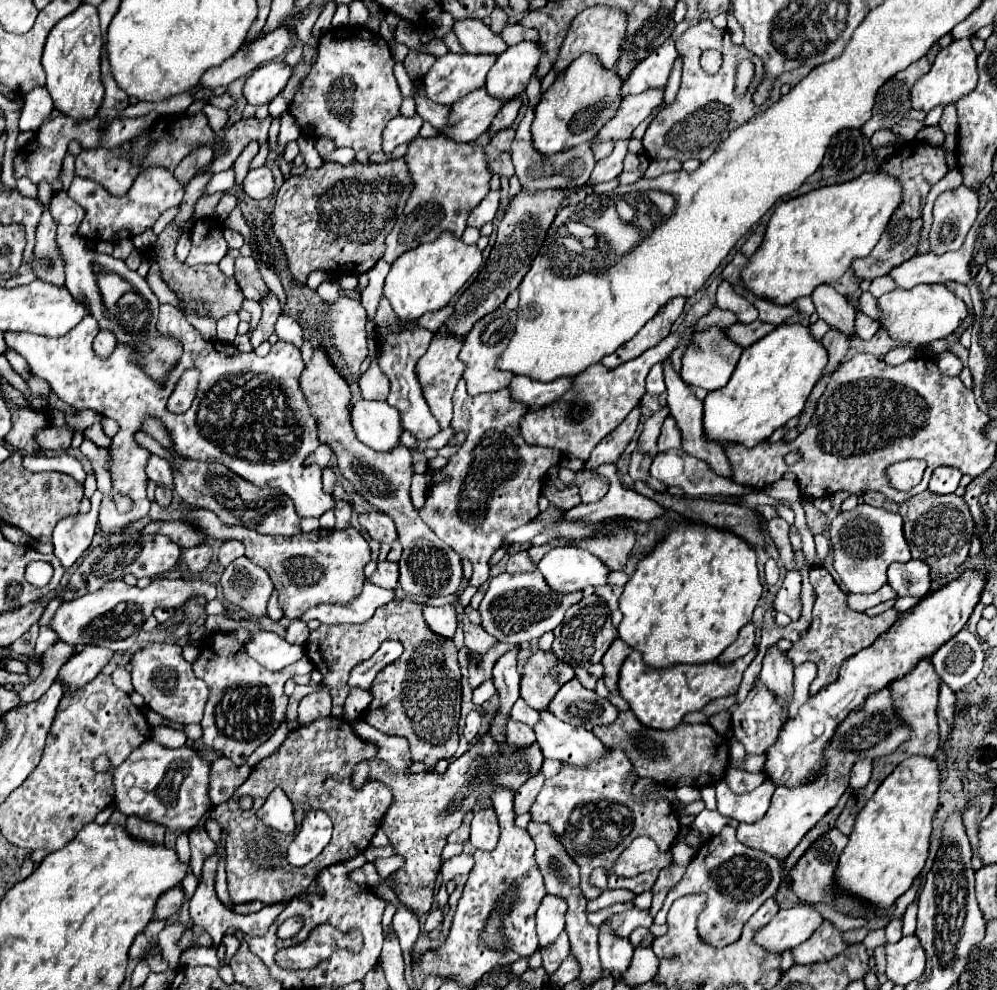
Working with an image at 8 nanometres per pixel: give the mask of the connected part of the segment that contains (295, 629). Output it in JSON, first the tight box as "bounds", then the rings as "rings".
{"bounds":[287,620,309,644],"rings":[[[293,620],[293,624],[287,628],[287,636],[289,642],[293,644],[305,644],[309,638],[309,626],[303,620]]]}

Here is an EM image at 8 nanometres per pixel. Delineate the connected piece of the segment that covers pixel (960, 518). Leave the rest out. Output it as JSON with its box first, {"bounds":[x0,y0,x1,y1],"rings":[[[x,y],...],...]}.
{"bounds":[885,490,973,580],"rings":[[[925,490],[923,494],[917,494],[915,498],[903,504],[893,504],[893,502],[885,502],[885,504],[891,512],[901,512],[901,518],[905,516],[903,530],[907,544],[911,548],[911,558],[927,562],[927,566],[931,568],[931,580],[939,580],[943,576],[953,574],[965,562],[973,538],[973,522],[969,508],[961,496],[957,494],[939,496]]]}

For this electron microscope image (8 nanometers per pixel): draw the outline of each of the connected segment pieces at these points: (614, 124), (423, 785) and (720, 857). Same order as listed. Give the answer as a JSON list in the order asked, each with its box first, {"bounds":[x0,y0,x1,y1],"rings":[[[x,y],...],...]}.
[{"bounds":[595,90,665,140],"rings":[[[647,90],[643,94],[631,96],[627,94],[621,102],[619,112],[611,122],[607,122],[595,140],[621,140],[621,138],[631,138],[633,130],[647,118],[651,112],[663,102],[663,92],[665,90]]]},{"bounds":[351,720,545,916],"rings":[[[353,720],[351,728],[357,736],[373,742],[379,748],[375,758],[371,758],[369,762],[359,762],[353,774],[353,786],[357,788],[365,780],[377,778],[391,788],[393,804],[389,806],[381,828],[389,836],[391,846],[395,846],[395,852],[405,858],[405,866],[395,872],[395,888],[401,902],[413,908],[417,916],[423,916],[433,904],[433,886],[441,868],[441,850],[447,844],[447,836],[461,826],[465,814],[477,806],[475,802],[487,800],[495,792],[495,788],[509,788],[517,792],[523,782],[541,772],[545,758],[537,742],[515,750],[515,746],[509,746],[507,742],[495,742],[493,734],[485,732],[475,744],[471,744],[471,748],[463,756],[449,764],[445,774],[405,774],[411,762],[405,738],[387,736],[369,726],[365,720]]]},{"bounds":[655,826,781,948],"rings":[[[725,826],[717,836],[705,840],[703,846],[697,850],[695,858],[687,866],[685,876],[679,880],[679,884],[675,884],[669,890],[663,908],[655,916],[655,922],[665,924],[667,910],[679,896],[691,892],[705,892],[707,906],[699,916],[697,930],[705,942],[723,948],[735,942],[741,936],[743,924],[757,912],[757,908],[767,898],[775,896],[779,882],[781,882],[781,860],[763,850],[743,846],[735,836],[735,828]]]}]

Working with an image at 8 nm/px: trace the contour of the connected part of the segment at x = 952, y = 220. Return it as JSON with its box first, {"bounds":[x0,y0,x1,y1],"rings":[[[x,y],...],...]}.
{"bounds":[929,186,979,254],"rings":[[[967,186],[943,192],[933,206],[933,228],[929,234],[931,250],[945,254],[959,250],[979,212],[977,192]]]}

